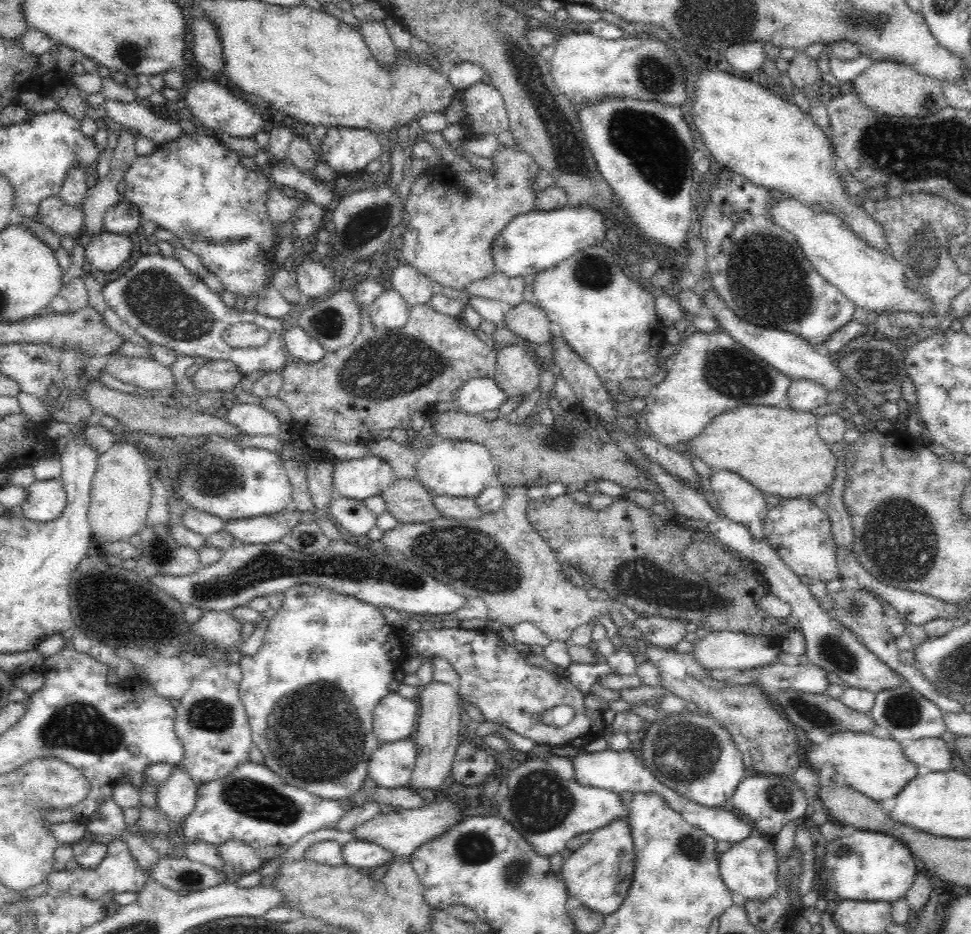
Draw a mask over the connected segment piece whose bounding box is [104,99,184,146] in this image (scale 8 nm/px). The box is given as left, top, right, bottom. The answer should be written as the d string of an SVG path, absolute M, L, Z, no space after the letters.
M108 99L104 103L108 117L114 122L153 140L158 146L165 142L176 140L184 133L179 123L162 120L145 103L139 101L124 103Z

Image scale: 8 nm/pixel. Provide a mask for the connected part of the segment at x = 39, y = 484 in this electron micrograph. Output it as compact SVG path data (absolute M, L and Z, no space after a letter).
M62 478L34 482L27 489L25 496L26 499L21 505L21 513L25 518L37 524L60 518L68 506Z

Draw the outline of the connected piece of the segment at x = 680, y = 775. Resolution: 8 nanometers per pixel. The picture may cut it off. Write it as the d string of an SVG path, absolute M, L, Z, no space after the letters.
M703 712L670 713L654 723L646 723L641 734L642 762L652 775L680 796L707 807L720 807L730 800L736 787L744 778L745 764L742 753L737 749L728 730Z

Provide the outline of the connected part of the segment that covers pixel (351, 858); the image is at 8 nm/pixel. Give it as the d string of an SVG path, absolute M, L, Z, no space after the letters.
M356 838L342 844L341 853L344 857L344 863L348 866L368 871L394 859L390 851L378 846L378 844Z

